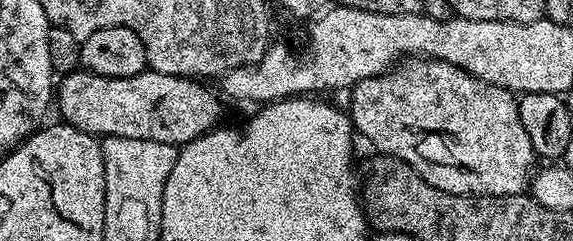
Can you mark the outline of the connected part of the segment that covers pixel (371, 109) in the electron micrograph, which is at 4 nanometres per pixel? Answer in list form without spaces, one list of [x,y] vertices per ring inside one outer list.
[[[407,57],[401,60],[393,69],[385,71],[383,75],[368,77],[357,83],[352,89],[352,95],[354,95],[354,100],[351,101],[350,107],[348,106],[348,114],[355,132],[361,138],[363,135],[374,146],[373,150],[375,152],[391,155],[408,165],[412,165],[412,169],[416,169],[416,173],[420,173],[420,177],[424,177],[424,181],[428,181],[428,185],[453,195],[521,195],[531,186],[536,156],[532,149],[532,141],[528,139],[528,132],[520,121],[518,99],[515,92],[486,83],[483,79],[477,79],[472,73],[468,73],[448,61],[425,57]]]

